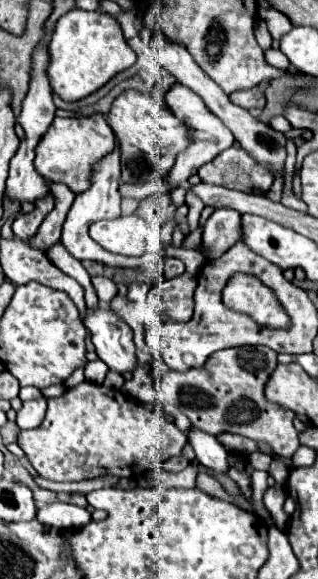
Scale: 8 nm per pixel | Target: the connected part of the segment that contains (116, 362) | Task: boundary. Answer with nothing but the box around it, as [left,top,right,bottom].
[85,308,137,372]

